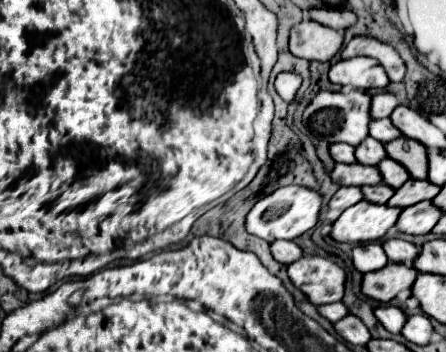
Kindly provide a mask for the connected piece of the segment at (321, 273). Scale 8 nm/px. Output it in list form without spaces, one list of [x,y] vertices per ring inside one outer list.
[[[302,256],[288,266],[288,276],[316,306],[340,302],[344,296],[346,272],[330,258]]]

